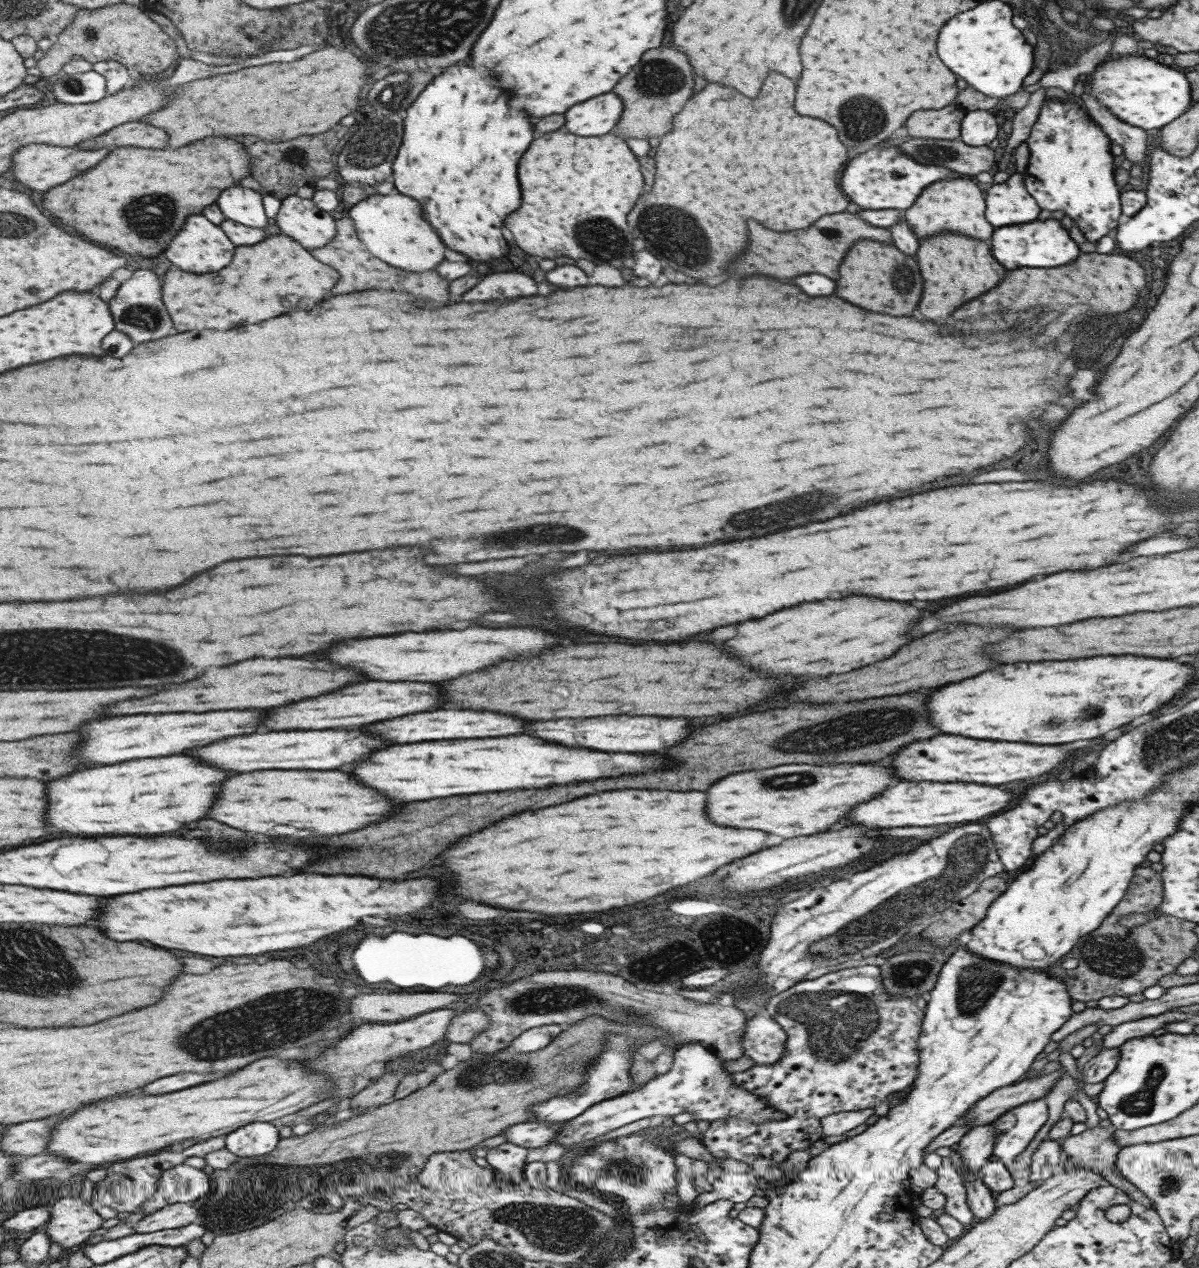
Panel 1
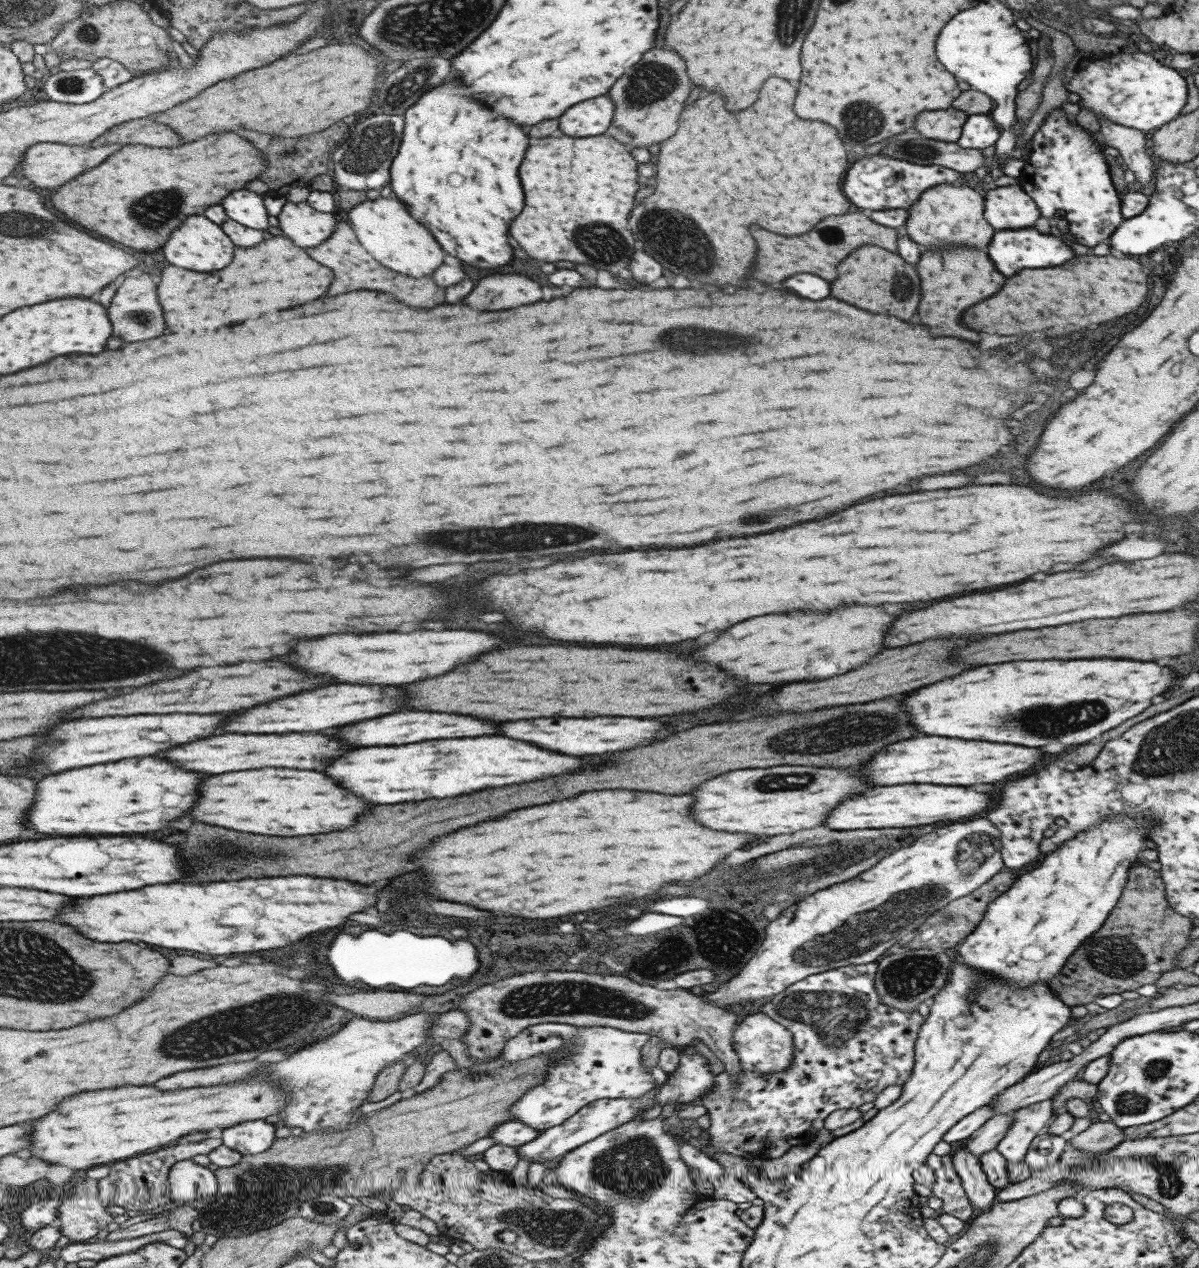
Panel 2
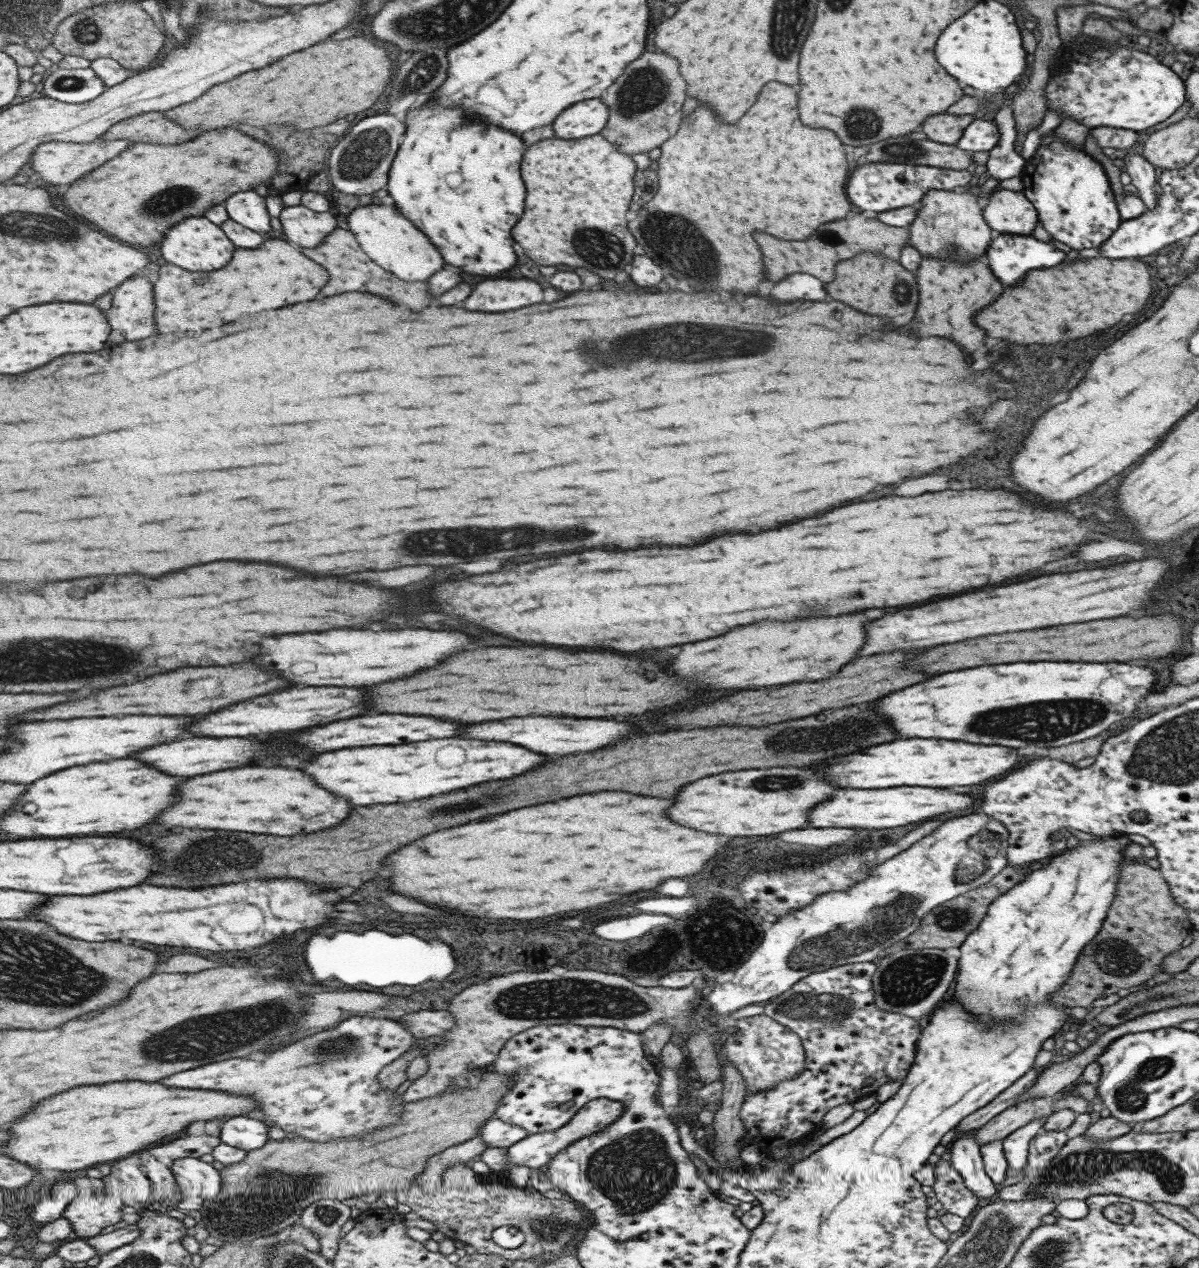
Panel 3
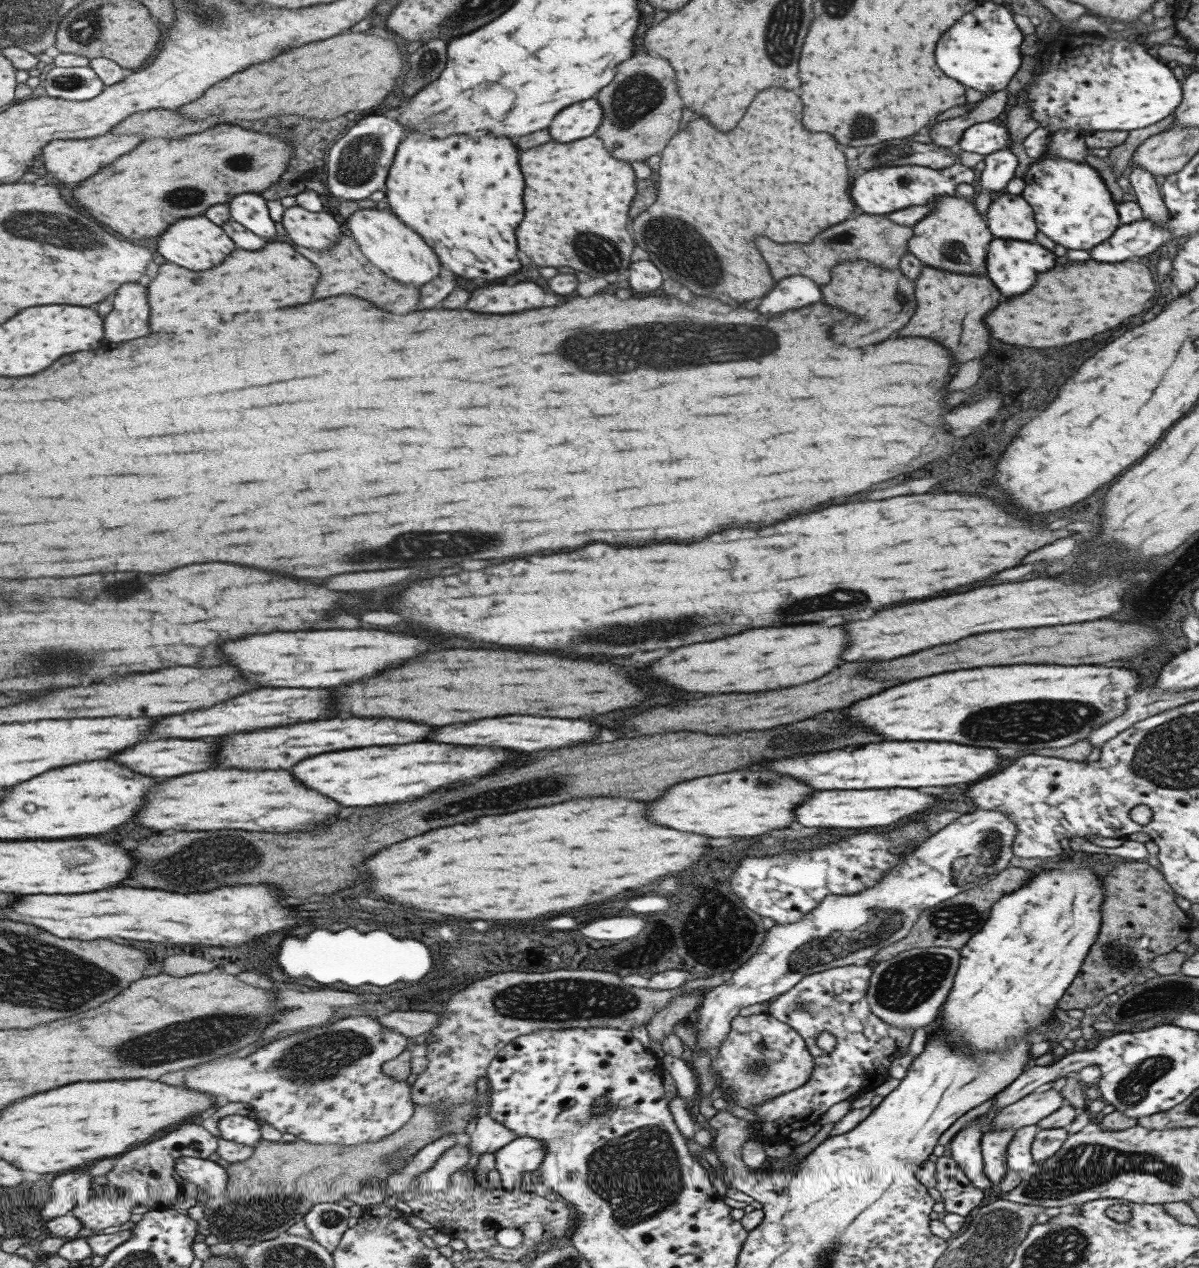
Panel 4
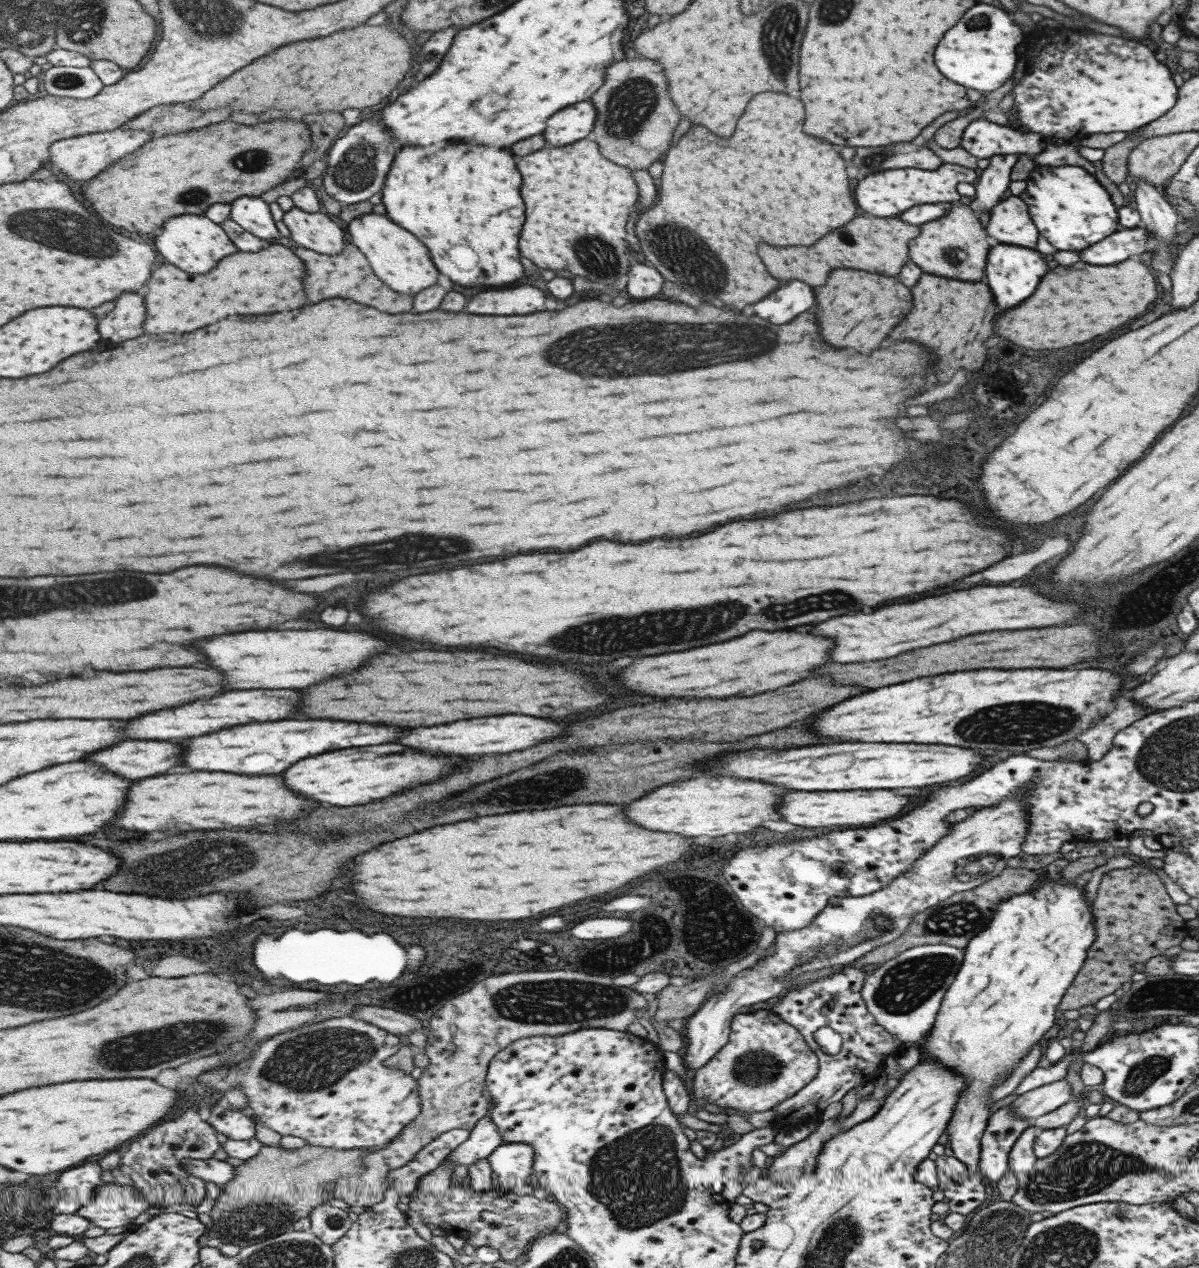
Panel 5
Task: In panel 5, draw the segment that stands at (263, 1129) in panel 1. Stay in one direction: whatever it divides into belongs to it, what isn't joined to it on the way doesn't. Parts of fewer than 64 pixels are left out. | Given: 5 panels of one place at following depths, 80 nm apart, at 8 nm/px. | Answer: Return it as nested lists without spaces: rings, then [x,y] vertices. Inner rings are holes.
[[[217,1097],[212,1105],[214,1107],[207,1121],[214,1126],[217,1132],[224,1134],[228,1139],[249,1140],[255,1138],[257,1120],[254,1117],[245,1116],[241,1111],[221,1106]]]

